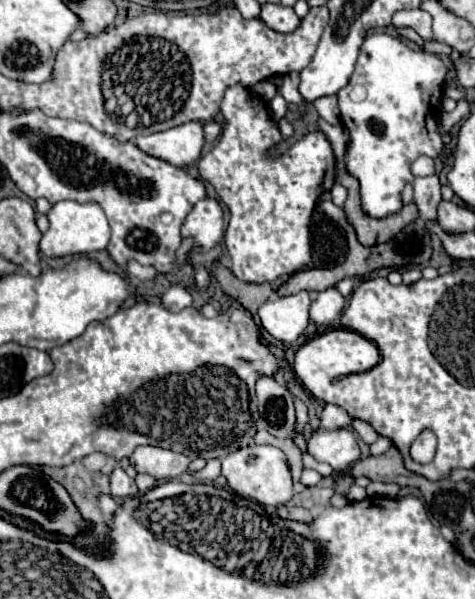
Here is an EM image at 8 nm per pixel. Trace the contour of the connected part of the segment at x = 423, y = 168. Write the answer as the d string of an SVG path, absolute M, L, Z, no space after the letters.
M421 156L421 158L415 160L411 172L415 176L431 176L431 174L435 174L435 162L431 158L427 158L427 156Z

